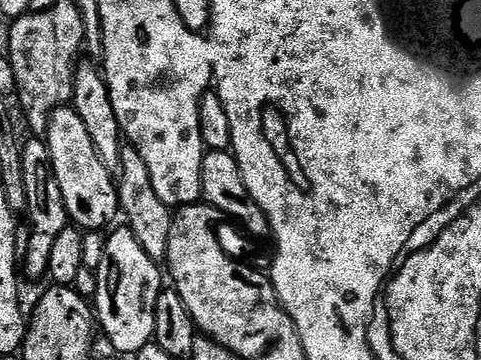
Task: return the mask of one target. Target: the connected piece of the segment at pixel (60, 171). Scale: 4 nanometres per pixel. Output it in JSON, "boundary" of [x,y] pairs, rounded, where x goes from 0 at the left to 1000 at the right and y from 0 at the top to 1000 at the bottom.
{"boundary":[[[135,297],[112,306],[100,336],[96,389],[112,497],[121,497],[121,531],[129,531],[143,617],[168,642],[222,639],[252,589],[243,506],[212,442],[204,442],[204,419],[195,419],[195,397],[187,397],[187,375],[156,303]]]}

